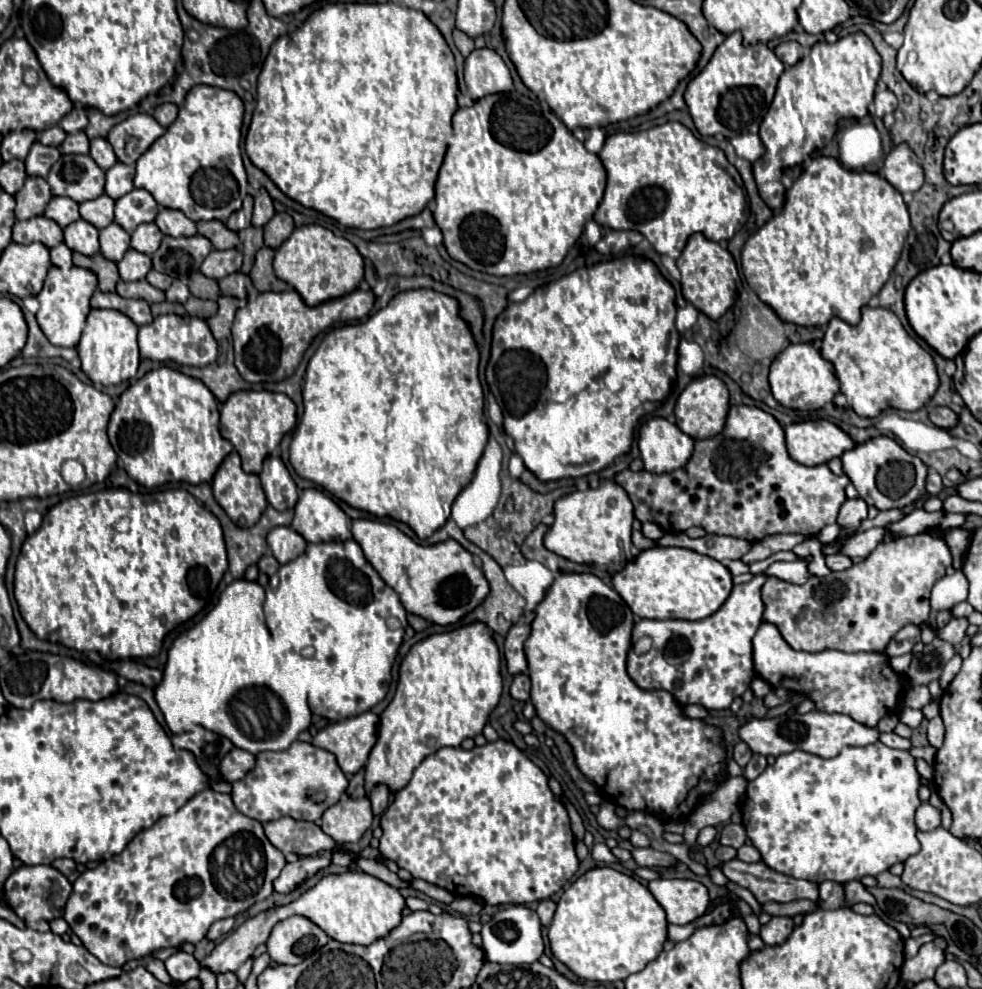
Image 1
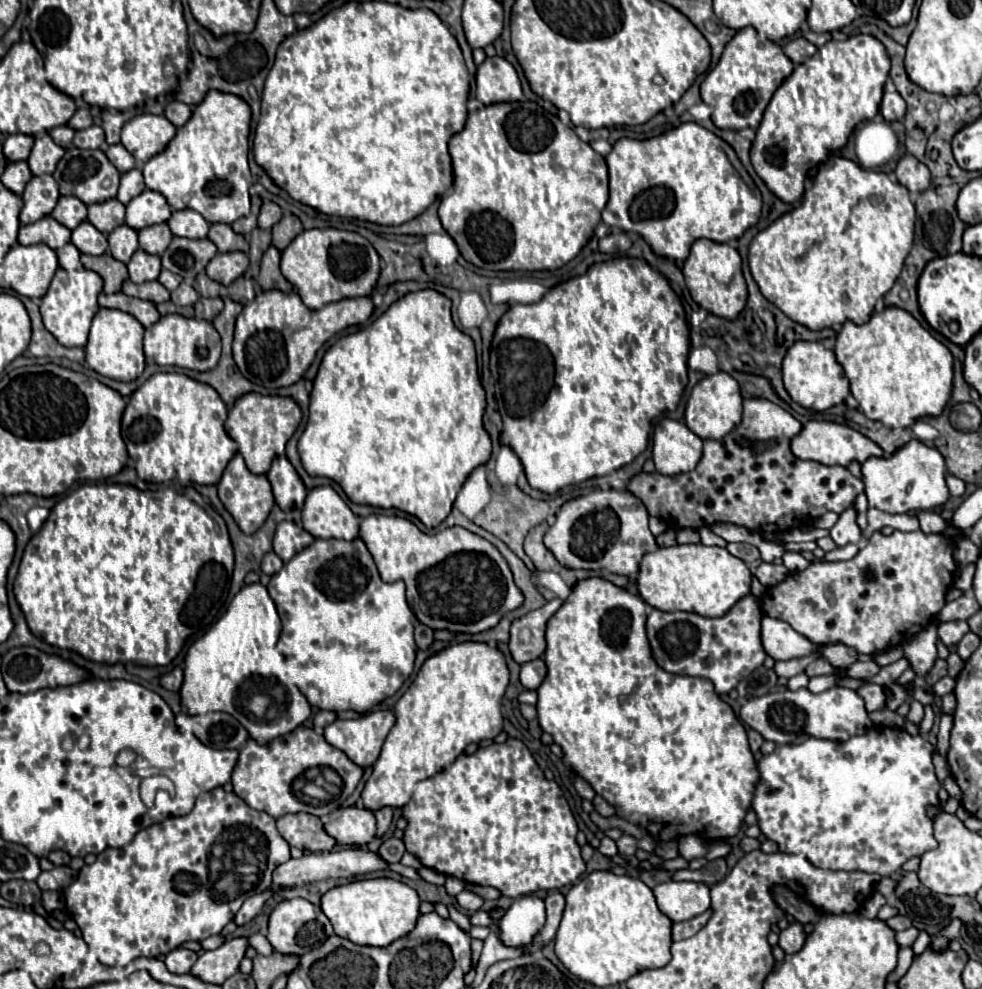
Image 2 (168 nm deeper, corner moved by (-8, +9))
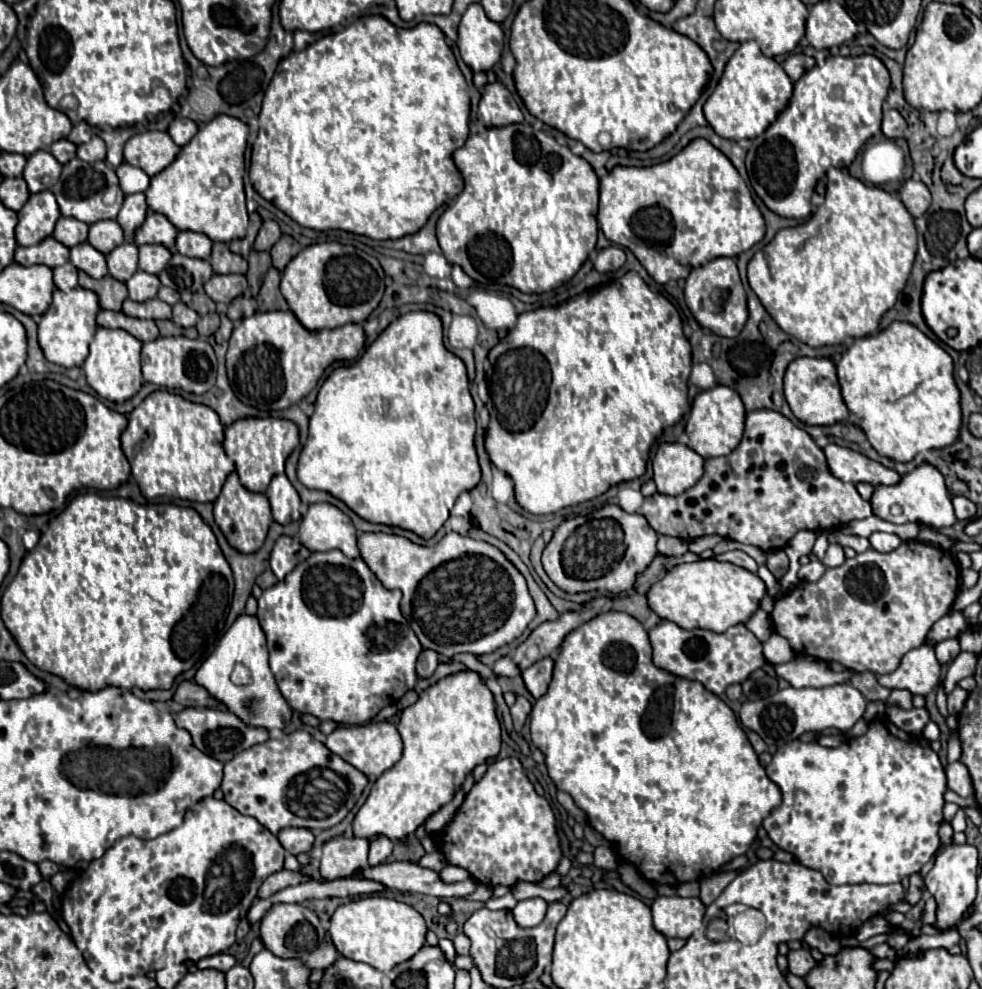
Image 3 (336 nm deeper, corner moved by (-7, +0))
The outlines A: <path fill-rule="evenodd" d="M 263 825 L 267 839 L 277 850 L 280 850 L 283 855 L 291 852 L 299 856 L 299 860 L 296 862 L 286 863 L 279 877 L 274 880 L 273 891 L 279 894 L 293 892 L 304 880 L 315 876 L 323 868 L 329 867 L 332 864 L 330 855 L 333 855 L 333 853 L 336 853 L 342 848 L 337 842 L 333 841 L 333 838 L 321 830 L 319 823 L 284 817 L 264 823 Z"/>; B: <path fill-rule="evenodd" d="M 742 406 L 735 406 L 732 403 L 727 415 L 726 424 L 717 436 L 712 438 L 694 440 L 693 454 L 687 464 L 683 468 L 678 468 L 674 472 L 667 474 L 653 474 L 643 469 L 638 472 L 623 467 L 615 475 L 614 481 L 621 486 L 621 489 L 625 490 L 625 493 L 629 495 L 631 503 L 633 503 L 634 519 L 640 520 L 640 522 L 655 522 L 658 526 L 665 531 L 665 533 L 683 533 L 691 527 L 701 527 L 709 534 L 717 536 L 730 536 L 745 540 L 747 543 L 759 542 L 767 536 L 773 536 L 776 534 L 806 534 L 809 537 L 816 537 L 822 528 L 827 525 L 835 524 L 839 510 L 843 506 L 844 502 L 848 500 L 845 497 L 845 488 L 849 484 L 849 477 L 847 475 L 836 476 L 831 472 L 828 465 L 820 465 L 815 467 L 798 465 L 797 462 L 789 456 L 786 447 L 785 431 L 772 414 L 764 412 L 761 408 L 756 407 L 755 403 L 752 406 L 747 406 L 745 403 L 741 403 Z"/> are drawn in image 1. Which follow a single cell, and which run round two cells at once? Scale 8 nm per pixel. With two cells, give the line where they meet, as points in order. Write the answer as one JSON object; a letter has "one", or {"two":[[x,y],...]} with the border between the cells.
{"A":{"two":[[329,855],[326,852],[320,852],[299,857]]},"B":"one"}

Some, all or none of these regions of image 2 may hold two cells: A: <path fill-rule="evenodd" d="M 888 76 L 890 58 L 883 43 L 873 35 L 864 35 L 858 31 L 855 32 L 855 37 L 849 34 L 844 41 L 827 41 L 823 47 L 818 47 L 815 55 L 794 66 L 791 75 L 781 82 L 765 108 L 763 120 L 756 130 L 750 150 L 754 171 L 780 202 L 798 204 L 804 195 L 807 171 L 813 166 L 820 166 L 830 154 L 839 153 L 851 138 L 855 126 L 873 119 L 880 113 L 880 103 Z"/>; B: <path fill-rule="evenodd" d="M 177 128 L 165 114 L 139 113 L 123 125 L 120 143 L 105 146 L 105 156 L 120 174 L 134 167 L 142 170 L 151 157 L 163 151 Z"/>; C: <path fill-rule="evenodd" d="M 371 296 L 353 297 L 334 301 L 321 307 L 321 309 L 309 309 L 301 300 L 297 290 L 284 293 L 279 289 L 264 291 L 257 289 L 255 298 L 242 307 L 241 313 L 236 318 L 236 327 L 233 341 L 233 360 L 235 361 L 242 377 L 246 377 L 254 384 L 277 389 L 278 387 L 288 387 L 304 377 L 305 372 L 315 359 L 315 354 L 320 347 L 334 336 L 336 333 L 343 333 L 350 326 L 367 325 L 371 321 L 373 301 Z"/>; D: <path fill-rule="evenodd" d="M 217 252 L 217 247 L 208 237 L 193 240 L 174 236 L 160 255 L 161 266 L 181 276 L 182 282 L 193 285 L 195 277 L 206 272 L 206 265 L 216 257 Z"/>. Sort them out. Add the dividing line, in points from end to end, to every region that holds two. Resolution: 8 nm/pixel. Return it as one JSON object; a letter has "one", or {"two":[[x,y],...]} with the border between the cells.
{"A":"one","B":{"two":[[120,141],[134,159],[136,166]]},"C":"one","D":"one"}

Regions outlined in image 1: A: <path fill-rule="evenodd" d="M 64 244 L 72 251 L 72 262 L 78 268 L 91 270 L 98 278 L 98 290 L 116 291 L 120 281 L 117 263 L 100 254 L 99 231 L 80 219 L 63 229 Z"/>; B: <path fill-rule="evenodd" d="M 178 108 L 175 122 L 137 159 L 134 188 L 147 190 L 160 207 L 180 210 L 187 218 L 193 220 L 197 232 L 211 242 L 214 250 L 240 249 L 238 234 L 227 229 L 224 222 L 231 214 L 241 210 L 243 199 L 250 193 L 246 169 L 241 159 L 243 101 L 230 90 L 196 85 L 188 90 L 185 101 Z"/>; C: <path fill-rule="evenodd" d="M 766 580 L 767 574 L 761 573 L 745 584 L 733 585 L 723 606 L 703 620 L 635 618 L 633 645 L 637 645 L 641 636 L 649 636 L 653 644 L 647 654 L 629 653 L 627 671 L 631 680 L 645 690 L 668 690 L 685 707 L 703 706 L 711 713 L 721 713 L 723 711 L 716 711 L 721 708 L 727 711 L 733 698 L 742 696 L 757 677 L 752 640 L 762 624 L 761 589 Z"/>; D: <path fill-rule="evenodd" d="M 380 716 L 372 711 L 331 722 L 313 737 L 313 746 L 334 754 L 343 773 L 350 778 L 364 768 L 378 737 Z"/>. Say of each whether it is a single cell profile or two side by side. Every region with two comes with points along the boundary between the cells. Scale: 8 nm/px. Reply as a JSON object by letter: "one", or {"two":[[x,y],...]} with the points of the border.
{"A":{"two":[[72,253],[75,251],[84,255],[99,253]]},"B":{"two":[[196,223],[200,220],[212,219],[220,220],[223,223]]},"C":"one","D":"one"}

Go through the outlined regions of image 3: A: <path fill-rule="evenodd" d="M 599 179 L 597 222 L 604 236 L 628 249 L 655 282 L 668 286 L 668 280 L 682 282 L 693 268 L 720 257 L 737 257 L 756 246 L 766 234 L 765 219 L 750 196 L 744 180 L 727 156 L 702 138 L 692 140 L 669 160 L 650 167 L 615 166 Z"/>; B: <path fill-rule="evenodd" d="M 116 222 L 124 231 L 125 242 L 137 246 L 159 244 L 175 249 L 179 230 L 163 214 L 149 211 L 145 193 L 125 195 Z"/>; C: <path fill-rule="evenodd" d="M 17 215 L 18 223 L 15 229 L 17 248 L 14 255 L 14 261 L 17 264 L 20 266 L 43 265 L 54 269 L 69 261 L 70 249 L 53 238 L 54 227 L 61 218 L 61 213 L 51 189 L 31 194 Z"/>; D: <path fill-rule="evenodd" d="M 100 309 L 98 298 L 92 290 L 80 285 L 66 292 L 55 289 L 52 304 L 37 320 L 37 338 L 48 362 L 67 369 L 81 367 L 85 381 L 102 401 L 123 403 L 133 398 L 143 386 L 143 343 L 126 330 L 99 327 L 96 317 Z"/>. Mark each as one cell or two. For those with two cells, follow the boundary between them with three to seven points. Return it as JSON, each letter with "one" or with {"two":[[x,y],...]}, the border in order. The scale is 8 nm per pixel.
{"A":"one","B":{"two":[[149,211],[134,234],[135,243]]},"C":{"two":[[52,237],[45,237],[34,245],[19,245],[17,247]]},"D":{"two":[[99,327],[89,342],[87,356],[81,363],[81,367]]}}

